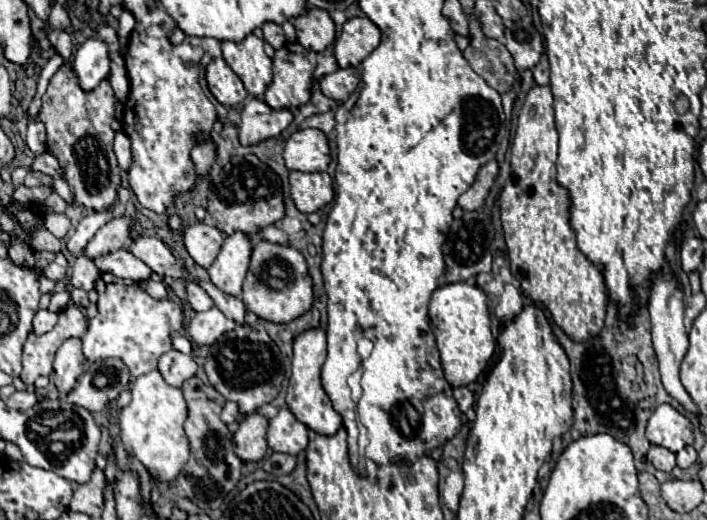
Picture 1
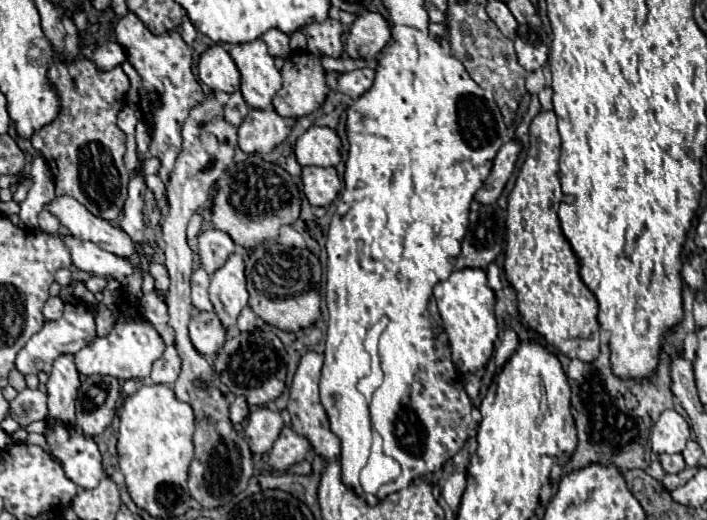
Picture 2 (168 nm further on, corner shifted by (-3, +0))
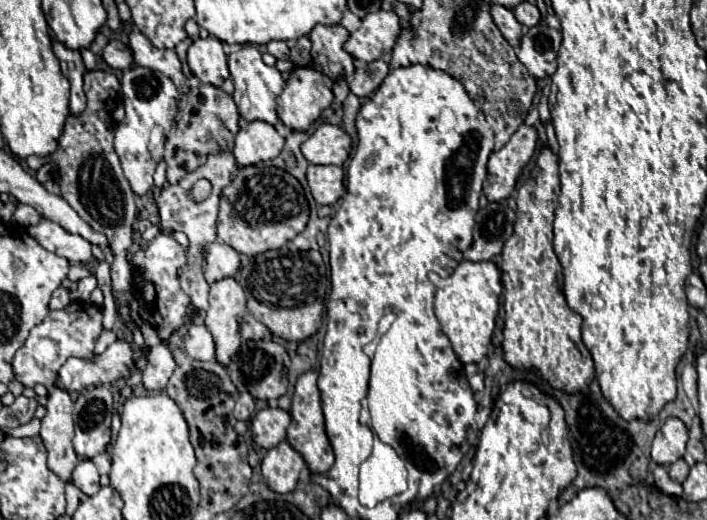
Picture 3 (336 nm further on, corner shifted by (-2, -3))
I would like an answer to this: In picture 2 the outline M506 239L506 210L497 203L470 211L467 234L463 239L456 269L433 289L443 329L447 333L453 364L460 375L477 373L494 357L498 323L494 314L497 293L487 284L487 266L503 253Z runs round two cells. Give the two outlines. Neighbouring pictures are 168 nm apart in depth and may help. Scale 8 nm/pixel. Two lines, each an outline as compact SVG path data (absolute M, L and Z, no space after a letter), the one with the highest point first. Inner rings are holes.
M494 203L470 211L469 226L456 261L456 269L487 269L503 253L505 239L506 210Z
M481 268L455 269L449 278L437 283L433 289L434 301L449 339L452 361L460 375L477 373L494 357L498 339L498 323L494 314L497 293L489 288L485 272Z

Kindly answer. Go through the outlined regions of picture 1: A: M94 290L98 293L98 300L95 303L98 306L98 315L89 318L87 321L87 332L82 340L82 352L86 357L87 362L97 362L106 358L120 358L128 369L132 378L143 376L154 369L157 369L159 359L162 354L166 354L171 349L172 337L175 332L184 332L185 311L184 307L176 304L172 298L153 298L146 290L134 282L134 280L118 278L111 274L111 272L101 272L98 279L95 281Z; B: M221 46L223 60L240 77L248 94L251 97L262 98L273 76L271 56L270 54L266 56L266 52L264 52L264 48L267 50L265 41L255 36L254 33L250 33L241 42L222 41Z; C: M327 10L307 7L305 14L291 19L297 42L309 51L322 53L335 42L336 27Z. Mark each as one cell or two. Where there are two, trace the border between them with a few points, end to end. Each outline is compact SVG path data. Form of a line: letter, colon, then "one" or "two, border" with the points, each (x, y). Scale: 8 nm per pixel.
A: one
B: one
C: one

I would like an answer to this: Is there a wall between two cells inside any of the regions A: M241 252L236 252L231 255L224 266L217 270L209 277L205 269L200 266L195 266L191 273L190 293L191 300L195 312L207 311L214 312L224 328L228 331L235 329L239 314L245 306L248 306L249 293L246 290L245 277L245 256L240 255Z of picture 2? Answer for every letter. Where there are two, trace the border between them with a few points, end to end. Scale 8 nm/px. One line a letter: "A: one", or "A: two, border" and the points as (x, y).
A: two, border (210, 277), (207, 292), (212, 310)

